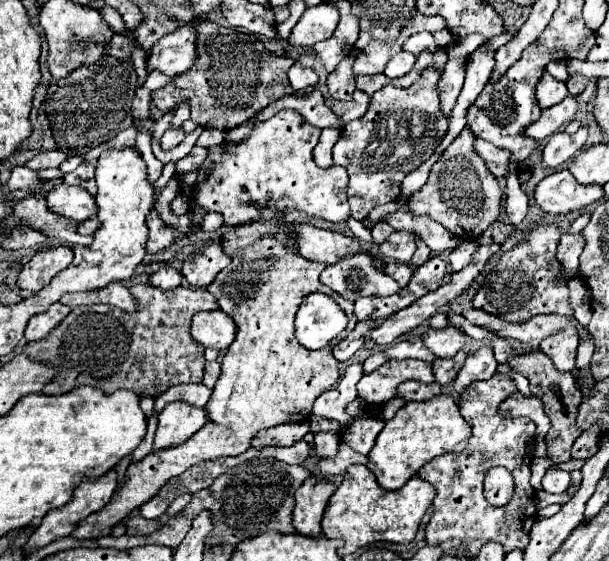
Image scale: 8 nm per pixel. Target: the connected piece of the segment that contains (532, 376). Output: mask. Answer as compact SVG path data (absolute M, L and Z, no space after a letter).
M540 350L522 352L522 354L514 356L514 358L510 358L508 366L512 370L524 374L530 380L532 394L536 398L540 398L542 404L544 404L544 412L546 412L546 416L550 418L550 424L552 424L552 428L546 434L548 458L554 460L554 462L568 462L570 460L572 444L582 434L582 430L576 426L576 414L578 414L578 406L582 404L582 392L574 384L574 376L572 374L556 372L554 366L552 366L552 360L544 352L540 352Z

